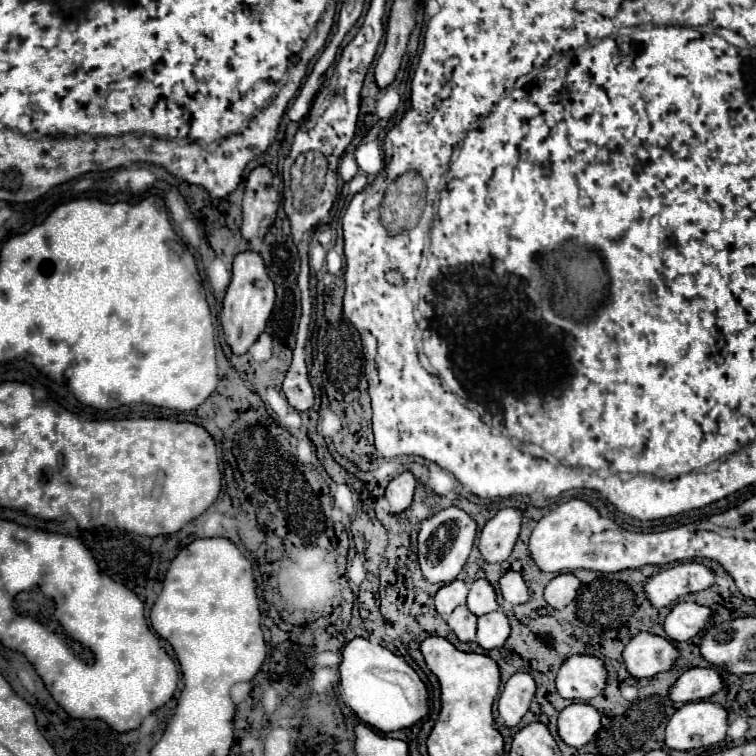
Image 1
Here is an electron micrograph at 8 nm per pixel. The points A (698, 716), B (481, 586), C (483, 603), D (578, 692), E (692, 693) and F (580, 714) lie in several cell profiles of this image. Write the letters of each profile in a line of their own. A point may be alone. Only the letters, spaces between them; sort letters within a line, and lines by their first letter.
A
B C
D
E
F

